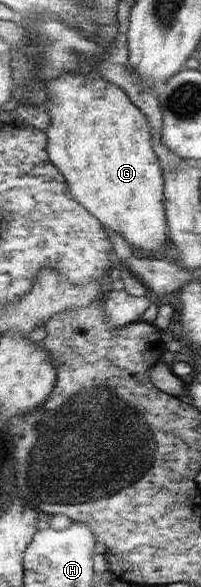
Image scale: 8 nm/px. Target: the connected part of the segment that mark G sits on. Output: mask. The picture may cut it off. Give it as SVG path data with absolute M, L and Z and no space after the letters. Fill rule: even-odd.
M68 72L69 76L61 76L59 80L55 78L53 82L49 82L47 88L49 90L47 96L49 100L45 103L47 113L51 116L51 123L49 127L45 129L48 136L47 152L51 162L59 169L59 172L65 177L71 194L74 199L86 208L98 221L107 228L115 230L117 234L121 234L129 244L133 244L136 247L143 248L153 254L157 250L163 250L165 240L167 240L167 219L166 208L164 205L164 173L160 167L158 156L155 154L152 145L152 136L150 131L150 124L146 114L140 111L140 108L129 99L128 94L121 90L116 84L103 80L99 74L80 74L80 72Z

